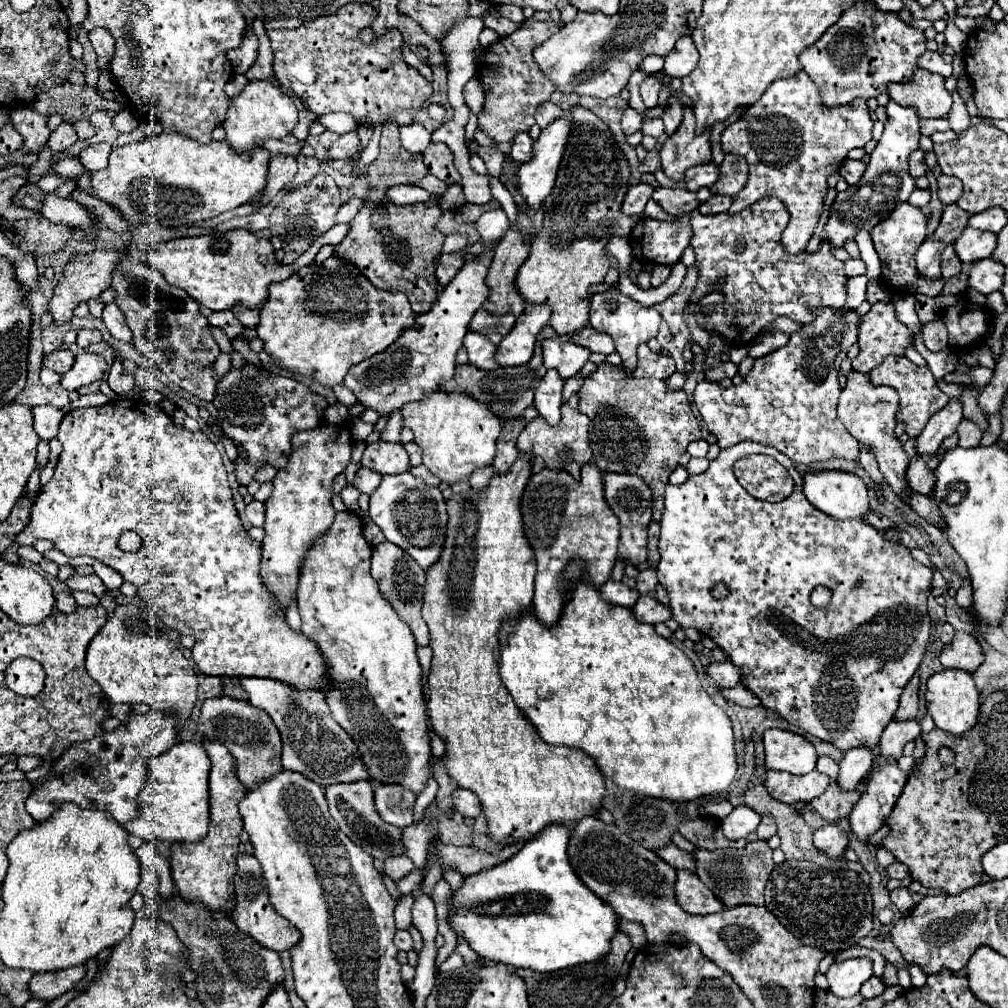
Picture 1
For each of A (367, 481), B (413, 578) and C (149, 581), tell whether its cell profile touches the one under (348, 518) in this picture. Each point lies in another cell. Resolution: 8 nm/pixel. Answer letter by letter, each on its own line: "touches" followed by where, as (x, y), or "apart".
A: apart
B: touches (388, 600)
C: touches (323, 656)

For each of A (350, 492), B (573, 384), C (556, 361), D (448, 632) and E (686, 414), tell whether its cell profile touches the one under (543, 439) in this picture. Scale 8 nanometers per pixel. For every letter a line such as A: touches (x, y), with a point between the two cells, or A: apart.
A: apart
B: touches (570, 396)
C: apart
D: touches (526, 452)
E: touches (588, 426)

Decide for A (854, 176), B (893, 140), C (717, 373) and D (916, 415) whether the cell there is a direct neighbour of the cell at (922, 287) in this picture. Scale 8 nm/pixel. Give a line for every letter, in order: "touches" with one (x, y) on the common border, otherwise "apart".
A: apart
B: touches (887, 215)
C: apart
D: apart

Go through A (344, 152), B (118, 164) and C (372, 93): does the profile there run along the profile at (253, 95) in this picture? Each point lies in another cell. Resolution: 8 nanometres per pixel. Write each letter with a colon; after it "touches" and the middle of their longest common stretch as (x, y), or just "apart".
A: apart
B: touches (241, 151)
C: touches (284, 89)

